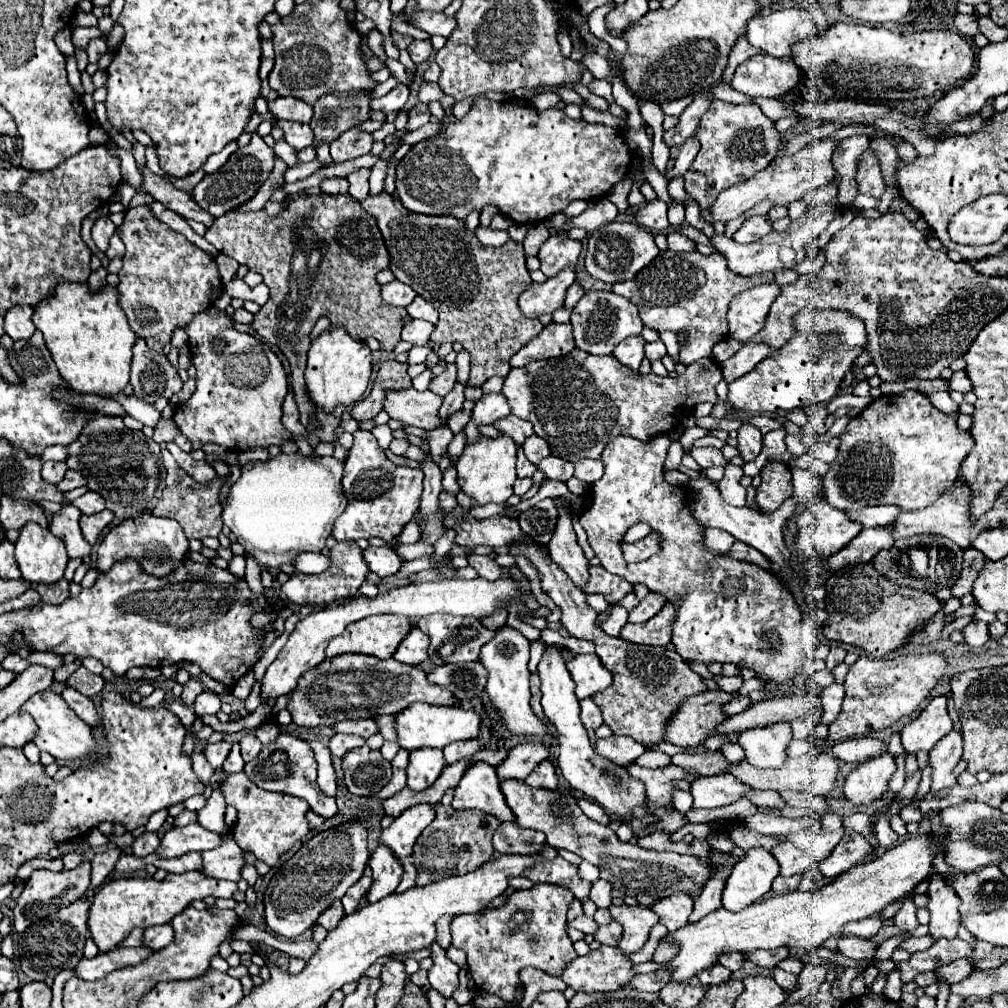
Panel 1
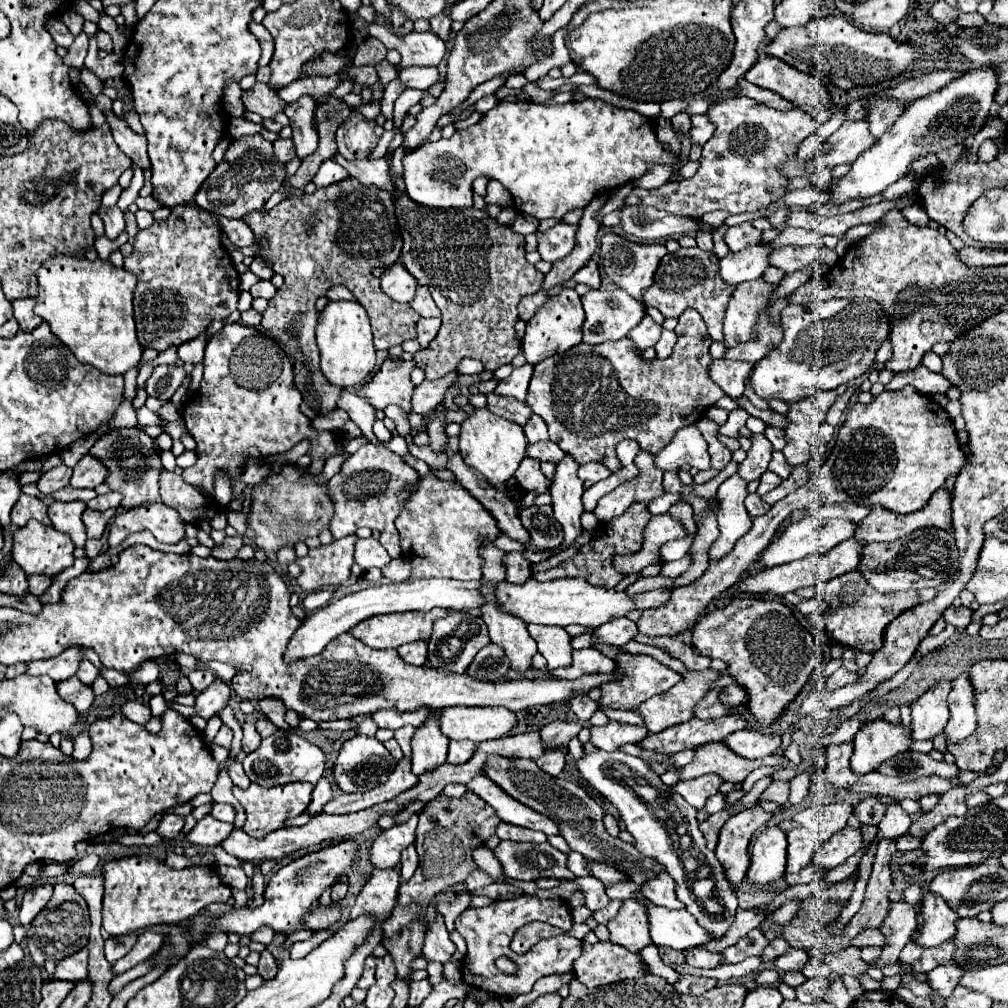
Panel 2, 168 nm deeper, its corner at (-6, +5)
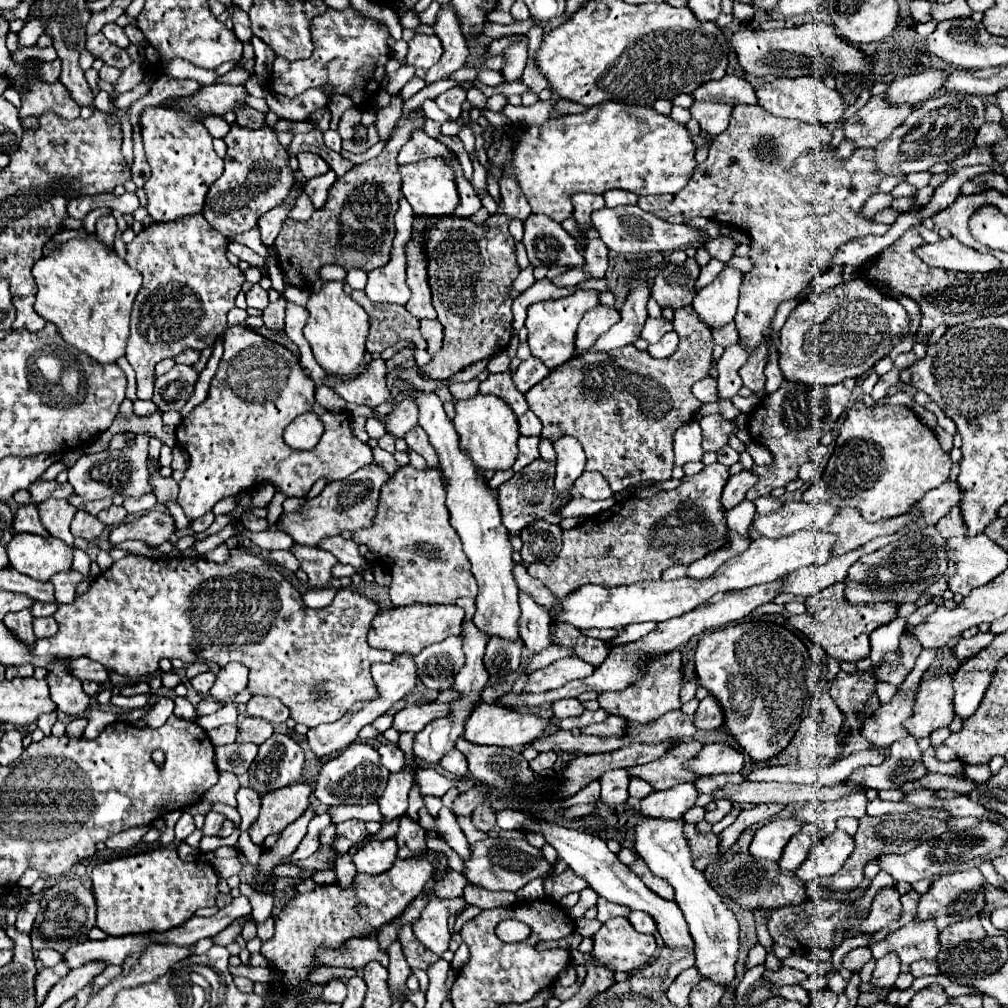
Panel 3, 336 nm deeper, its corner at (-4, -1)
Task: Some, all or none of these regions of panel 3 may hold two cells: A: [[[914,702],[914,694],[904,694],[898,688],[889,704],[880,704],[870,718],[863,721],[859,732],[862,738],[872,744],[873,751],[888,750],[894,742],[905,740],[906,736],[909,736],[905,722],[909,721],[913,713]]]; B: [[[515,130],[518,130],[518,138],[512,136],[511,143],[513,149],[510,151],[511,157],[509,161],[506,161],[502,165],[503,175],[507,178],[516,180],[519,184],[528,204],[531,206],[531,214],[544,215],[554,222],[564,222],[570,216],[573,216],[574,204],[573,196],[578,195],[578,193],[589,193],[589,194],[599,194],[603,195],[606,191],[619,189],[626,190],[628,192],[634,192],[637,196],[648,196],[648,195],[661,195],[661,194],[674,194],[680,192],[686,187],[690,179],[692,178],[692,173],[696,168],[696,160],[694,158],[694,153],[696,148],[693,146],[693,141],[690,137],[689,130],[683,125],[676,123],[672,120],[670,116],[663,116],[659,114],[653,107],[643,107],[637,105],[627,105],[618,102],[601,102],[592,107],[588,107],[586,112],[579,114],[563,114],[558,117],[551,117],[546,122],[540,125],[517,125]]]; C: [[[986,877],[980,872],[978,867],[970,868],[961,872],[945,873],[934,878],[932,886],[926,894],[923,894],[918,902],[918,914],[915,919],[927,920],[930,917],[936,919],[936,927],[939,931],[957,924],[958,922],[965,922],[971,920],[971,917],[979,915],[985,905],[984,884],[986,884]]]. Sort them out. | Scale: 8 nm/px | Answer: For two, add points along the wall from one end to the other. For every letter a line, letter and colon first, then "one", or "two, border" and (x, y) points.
A: one
B: one
C: one

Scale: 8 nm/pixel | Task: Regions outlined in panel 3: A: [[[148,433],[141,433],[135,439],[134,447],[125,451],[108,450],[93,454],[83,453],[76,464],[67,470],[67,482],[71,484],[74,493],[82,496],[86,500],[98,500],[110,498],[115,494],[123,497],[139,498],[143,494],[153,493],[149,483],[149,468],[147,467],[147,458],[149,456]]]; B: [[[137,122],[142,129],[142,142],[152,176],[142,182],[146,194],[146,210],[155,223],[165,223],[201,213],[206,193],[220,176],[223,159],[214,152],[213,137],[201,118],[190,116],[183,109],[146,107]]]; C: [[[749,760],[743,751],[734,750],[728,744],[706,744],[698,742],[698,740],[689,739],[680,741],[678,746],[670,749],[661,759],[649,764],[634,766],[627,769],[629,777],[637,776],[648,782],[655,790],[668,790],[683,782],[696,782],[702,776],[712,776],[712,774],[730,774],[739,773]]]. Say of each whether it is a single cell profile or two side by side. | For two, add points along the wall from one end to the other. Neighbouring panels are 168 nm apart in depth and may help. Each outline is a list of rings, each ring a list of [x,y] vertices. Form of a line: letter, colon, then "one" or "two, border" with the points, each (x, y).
A: one
B: one
C: two, border (703, 745), (697, 755), (686, 764), (701, 776)

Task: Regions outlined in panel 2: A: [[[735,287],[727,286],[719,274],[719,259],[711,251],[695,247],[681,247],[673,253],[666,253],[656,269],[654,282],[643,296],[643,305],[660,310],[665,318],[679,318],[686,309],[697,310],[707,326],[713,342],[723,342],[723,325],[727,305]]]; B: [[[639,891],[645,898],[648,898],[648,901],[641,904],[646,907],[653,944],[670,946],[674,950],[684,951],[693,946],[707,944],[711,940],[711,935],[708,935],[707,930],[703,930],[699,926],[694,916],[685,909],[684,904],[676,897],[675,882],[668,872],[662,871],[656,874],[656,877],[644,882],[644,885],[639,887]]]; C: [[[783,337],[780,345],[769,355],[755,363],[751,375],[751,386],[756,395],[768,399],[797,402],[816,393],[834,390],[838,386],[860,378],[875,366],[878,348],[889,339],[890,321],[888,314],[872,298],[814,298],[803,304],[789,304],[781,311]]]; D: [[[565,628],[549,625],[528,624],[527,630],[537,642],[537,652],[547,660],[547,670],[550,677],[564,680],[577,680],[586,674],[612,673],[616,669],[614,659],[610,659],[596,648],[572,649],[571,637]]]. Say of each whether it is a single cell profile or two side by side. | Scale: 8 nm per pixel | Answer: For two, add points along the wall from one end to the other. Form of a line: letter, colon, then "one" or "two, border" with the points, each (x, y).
A: one
B: two, border (648, 901), (669, 909), (684, 909)
C: one
D: two, border (573, 650), (571, 652), (571, 661), (567, 665), (548, 670)

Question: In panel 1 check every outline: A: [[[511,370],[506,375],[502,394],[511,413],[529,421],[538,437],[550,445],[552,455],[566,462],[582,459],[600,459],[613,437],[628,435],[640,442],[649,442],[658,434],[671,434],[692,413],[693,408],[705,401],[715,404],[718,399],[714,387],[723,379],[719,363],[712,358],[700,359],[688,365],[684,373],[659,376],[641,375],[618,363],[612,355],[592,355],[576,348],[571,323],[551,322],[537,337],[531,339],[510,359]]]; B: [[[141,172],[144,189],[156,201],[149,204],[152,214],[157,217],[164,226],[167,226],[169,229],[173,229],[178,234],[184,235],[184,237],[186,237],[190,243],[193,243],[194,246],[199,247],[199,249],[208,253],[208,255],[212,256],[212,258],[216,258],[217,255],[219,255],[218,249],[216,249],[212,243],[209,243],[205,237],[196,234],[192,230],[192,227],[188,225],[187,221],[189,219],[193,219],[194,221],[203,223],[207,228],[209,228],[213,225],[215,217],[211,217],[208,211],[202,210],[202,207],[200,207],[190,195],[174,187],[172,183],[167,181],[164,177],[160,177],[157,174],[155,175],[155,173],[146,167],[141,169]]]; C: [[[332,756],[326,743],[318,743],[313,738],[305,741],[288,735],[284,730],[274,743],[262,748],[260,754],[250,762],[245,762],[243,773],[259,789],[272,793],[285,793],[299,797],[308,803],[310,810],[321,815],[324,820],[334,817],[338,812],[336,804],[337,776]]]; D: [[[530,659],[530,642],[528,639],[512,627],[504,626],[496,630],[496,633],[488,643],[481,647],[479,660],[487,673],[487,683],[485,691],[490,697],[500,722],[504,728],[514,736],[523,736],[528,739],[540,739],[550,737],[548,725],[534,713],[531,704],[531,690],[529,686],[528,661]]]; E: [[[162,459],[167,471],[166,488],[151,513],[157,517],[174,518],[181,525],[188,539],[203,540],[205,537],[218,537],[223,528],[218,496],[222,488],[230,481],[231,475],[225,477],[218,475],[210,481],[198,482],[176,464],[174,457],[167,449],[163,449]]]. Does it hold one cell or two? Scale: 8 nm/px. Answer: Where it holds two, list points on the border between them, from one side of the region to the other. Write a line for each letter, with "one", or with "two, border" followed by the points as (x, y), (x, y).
A: two, border (575, 348), (559, 356), (532, 360), (524, 365), (511, 368)
B: two, border (156, 202), (158, 201), (168, 209), (180, 214), (186, 220)
C: two, border (309, 739), (308, 744), (313, 751), (316, 761), (316, 785), (327, 795), (334, 796)
D: one
E: one

